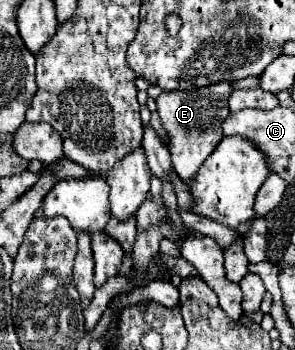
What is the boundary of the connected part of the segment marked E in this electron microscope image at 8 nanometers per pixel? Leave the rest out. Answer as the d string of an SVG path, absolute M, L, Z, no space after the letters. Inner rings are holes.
M215 83L195 91L169 91L157 97L159 117L171 137L173 169L183 181L189 181L199 171L199 165L213 153L217 143L223 139L221 123L227 117L227 99L231 91L233 87L229 83Z

